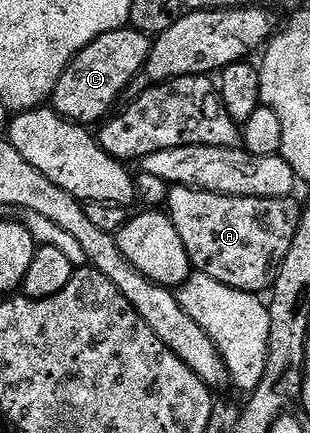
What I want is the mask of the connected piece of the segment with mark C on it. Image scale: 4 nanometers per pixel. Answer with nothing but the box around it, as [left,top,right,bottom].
[49,26,152,126]

